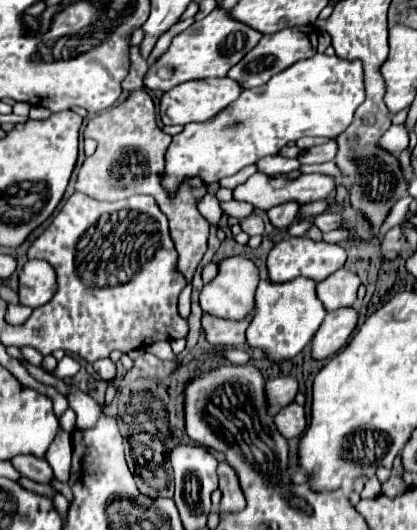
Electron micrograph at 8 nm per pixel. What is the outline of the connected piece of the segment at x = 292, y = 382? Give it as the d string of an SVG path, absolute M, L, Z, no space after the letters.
M292 375L270 379L266 383L266 391L268 391L270 411L276 415L276 411L284 409L286 405L290 405L294 401L294 397L298 393L298 381Z

